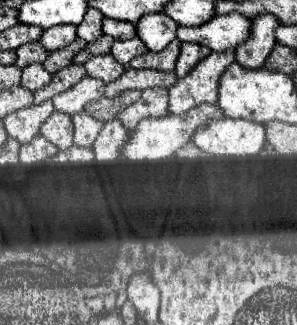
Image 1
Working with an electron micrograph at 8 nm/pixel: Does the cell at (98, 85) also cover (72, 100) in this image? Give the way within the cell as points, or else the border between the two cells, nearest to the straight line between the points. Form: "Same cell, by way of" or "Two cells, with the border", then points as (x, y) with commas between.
Same cell, by way of (88, 91)

